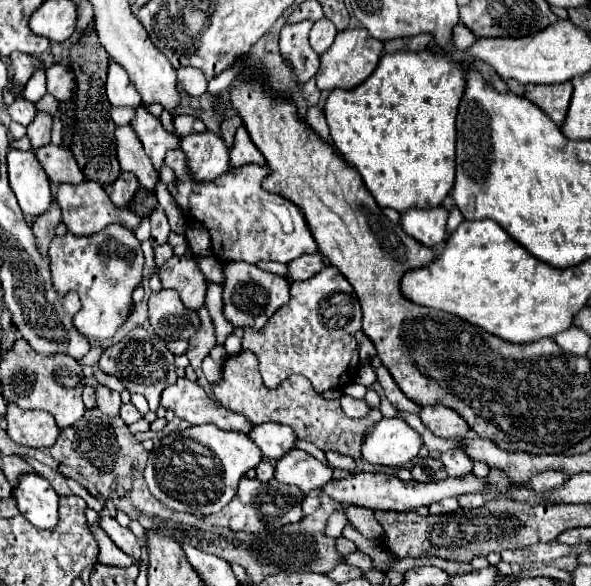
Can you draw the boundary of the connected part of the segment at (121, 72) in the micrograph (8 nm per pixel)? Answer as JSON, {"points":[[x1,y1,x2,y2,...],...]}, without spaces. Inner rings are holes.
{"points":[[110,60,110,70,108,70,108,80,106,80,106,96,112,106,130,106,138,108,142,100,138,100,136,88,130,84,126,70]]}

